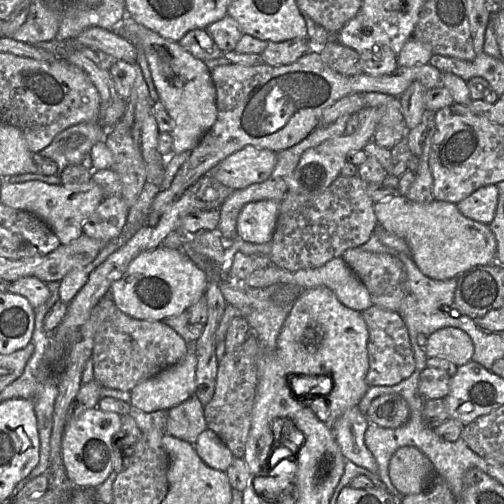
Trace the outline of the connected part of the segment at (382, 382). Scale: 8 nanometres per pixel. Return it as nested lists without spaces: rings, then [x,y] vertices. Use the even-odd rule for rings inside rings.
[[[372,305],[361,312],[368,327],[367,344],[369,370],[366,382],[371,386],[393,386],[407,379],[416,370],[408,328],[398,312]]]

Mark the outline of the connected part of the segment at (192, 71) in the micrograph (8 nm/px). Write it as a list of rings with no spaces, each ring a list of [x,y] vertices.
[[[127,14],[122,21],[122,28],[135,37],[133,44],[139,50],[143,50],[159,101],[174,121],[175,127],[171,132],[173,153],[192,151],[217,119],[216,89],[211,70],[204,61],[194,58],[178,42],[163,38],[158,33],[137,23]]]

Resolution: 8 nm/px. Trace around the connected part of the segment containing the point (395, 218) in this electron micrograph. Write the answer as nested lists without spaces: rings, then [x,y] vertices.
[[[396,195],[374,204],[378,224],[405,240],[410,257],[427,277],[434,280],[456,278],[466,270],[494,263],[496,239],[488,224],[463,216],[456,204],[445,201],[418,203]]]

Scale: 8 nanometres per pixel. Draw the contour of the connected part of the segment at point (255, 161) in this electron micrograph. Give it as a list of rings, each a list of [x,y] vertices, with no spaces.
[[[248,145],[220,161],[208,174],[232,190],[244,189],[267,180],[277,161],[276,152]]]

